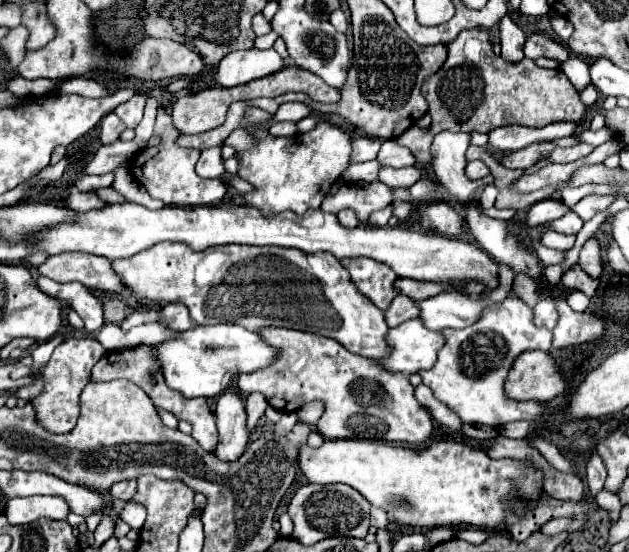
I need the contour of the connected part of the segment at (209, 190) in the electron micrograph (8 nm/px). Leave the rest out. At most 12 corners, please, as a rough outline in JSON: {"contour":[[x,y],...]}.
{"contour":[[164,108],[162,142],[140,152],[136,180],[166,206],[212,206],[220,178],[194,172],[200,152],[176,146],[180,134]]}

